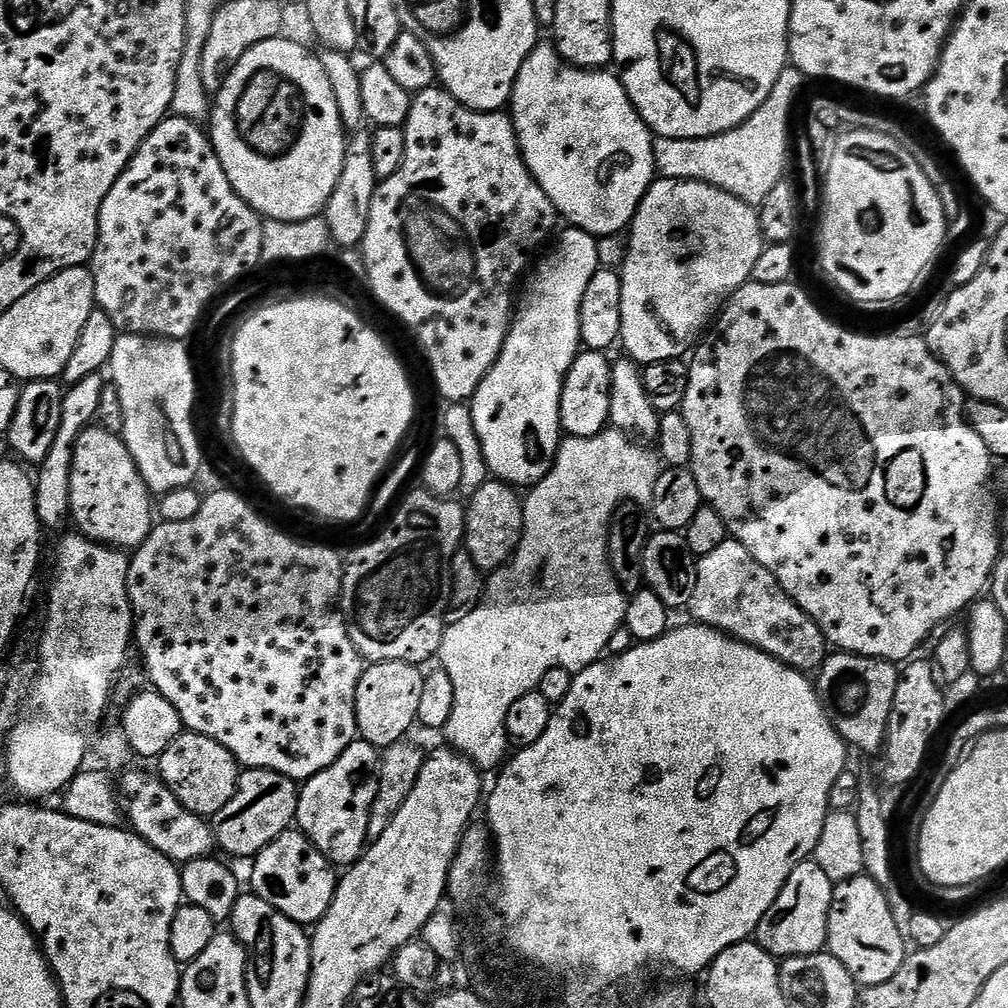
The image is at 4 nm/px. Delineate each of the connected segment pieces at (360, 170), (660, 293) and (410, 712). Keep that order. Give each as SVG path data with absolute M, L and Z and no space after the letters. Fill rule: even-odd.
M364 130L357 131L347 141L347 145L342 178L338 178L338 186L334 186L334 194L330 194L322 215L324 221L330 226L332 244L341 249L355 249L364 243L366 226L370 222L370 202L374 202L378 181L374 174L374 150L371 135Z
M653 179L627 236L628 253L620 272L622 326L619 343L624 344L628 351L625 353L641 366L687 357L728 297L752 280L754 262L758 262L758 254L762 254L766 246L760 229L760 214L753 205L742 202L742 198L734 198L734 194L726 190L697 180Z
M375 662L365 667L356 691L356 731L359 739L383 750L399 744L412 727L417 727L425 673L406 662ZM422 672L422 673L420 673Z

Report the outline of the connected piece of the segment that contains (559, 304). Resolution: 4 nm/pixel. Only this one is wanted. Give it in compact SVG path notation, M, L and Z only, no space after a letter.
M565 227L558 239L551 245L552 253L535 265L534 271L527 277L522 288L522 295L514 308L512 327L508 329L508 337L500 351L496 365L486 374L486 378L478 386L476 395L470 401L474 430L478 430L478 442L482 446L482 454L486 458L489 473L495 479L513 486L531 486L537 484L551 470L556 460L556 452L562 443L560 427L560 399L566 374L576 357L582 351L580 342L580 311L582 310L582 294L586 294L586 286L590 286L590 278L600 271L600 248L597 237L581 228Z

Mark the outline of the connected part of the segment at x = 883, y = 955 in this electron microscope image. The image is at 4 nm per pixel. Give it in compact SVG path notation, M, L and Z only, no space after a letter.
M866 874L839 881L832 889L828 915L827 951L831 952L854 977L857 985L871 986L890 982L902 966L906 955L906 936L890 910L888 896Z

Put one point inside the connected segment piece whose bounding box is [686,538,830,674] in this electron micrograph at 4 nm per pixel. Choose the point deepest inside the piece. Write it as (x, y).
(734, 593)

